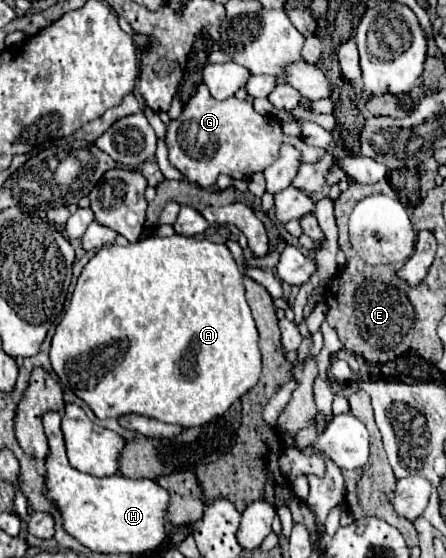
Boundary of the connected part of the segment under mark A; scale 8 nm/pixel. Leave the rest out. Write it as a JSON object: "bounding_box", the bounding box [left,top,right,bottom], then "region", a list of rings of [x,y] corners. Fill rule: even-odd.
{"bounding_box":[51,234,261,428],"region":[[[173,234],[169,238],[159,238],[159,236],[147,236],[135,244],[129,246],[119,246],[119,244],[109,244],[101,248],[83,268],[77,286],[73,290],[69,308],[65,310],[63,320],[57,326],[57,332],[51,342],[51,366],[55,374],[59,376],[61,384],[71,388],[91,410],[93,414],[103,420],[103,418],[117,418],[121,414],[143,414],[167,424],[177,424],[183,428],[189,426],[201,426],[209,422],[215,416],[221,416],[229,410],[229,406],[239,400],[247,390],[251,390],[261,374],[261,352],[259,352],[259,334],[251,316],[251,308],[245,300],[245,286],[243,286],[243,274],[235,258],[231,256],[229,248],[225,244],[213,244],[205,238],[185,238],[179,234]],[[115,344],[121,348],[115,358]]]}

